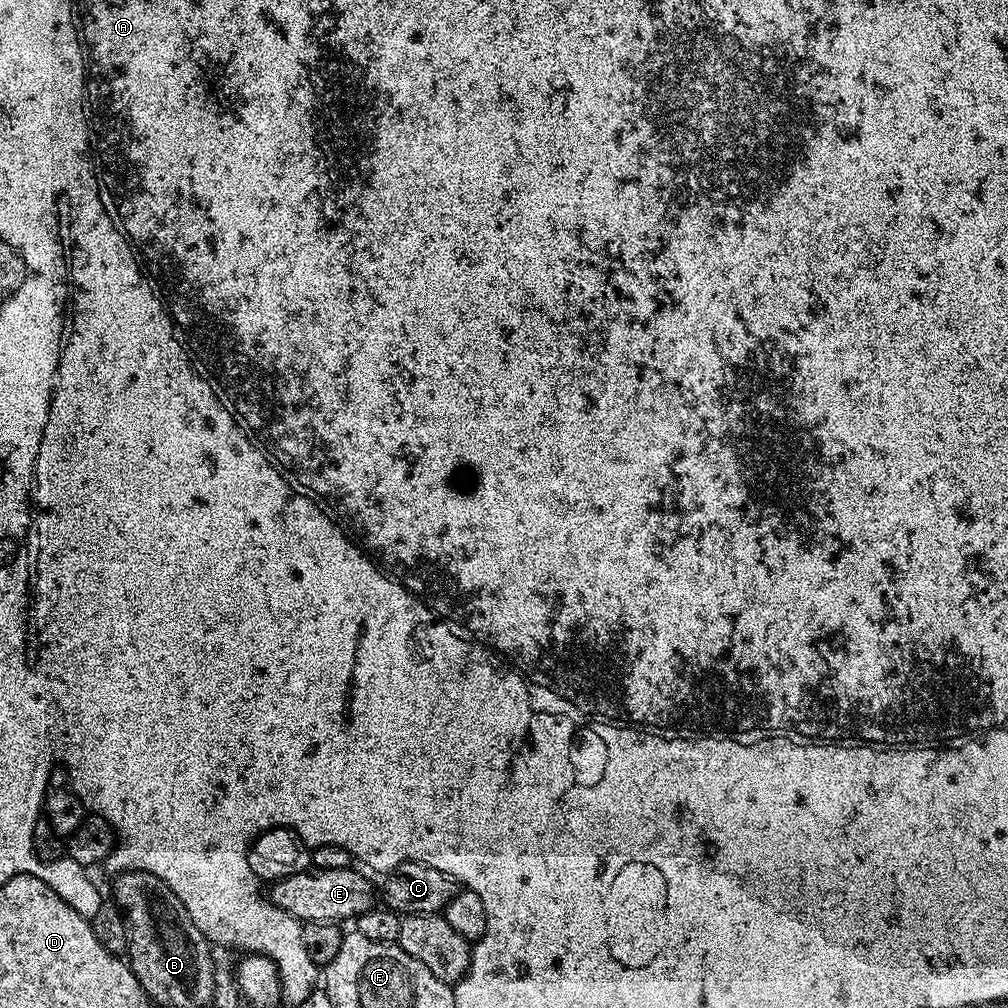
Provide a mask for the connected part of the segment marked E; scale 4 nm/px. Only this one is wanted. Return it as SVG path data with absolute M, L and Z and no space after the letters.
M355 867L342 870L322 870L317 868L302 874L287 876L271 885L270 899L282 910L286 910L295 920L313 924L334 924L355 921L357 916L371 911L378 900L378 892Z

